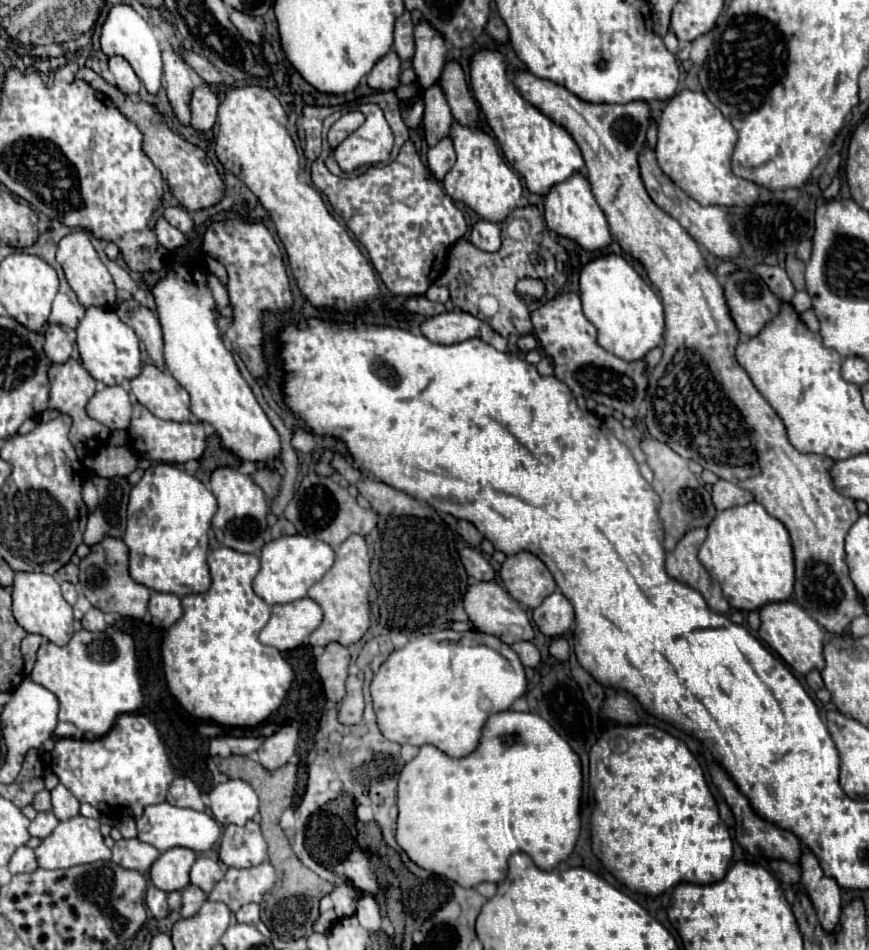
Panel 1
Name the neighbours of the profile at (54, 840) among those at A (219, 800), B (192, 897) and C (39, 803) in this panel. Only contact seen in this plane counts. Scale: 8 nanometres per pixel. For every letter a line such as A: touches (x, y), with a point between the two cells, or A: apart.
A: apart
B: apart
C: apart

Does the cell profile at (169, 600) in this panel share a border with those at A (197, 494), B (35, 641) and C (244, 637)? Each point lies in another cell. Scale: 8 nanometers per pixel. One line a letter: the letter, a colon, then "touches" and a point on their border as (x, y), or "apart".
A: touches (166, 592)
B: apart
C: touches (179, 617)

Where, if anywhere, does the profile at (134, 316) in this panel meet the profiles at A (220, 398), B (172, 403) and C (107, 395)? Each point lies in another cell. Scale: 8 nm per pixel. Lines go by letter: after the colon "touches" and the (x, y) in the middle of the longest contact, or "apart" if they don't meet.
A: touches (163, 340)
B: touches (156, 366)
C: apart

